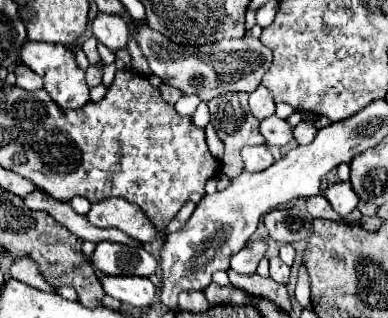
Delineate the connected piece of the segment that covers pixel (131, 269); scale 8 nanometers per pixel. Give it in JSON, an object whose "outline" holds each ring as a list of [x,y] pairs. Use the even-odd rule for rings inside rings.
{"outline":[[[102,241],[96,245],[92,263],[104,275],[142,275],[156,273],[158,259],[144,247],[130,247],[122,243]]]}

